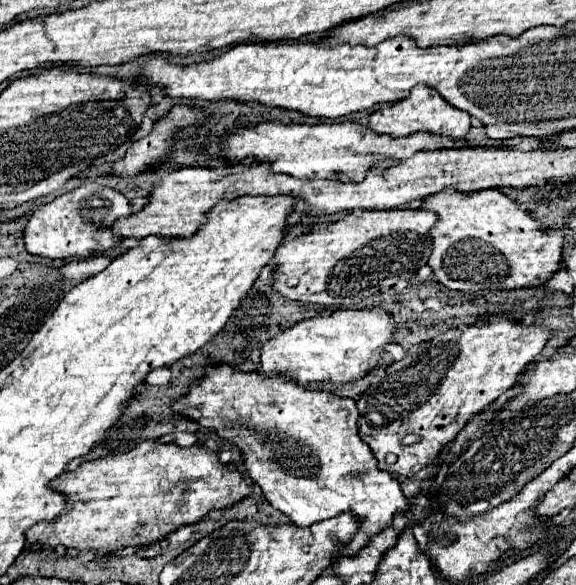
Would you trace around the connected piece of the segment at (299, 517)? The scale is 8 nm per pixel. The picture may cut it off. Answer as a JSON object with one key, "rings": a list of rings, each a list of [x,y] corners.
{"rings":[[[226,364],[208,368],[206,376],[194,384],[182,400],[172,406],[176,412],[200,422],[204,428],[214,430],[218,436],[234,442],[244,452],[244,462],[250,478],[262,488],[266,500],[282,510],[290,520],[304,528],[320,520],[334,518],[342,512],[352,512],[360,518],[358,532],[348,544],[338,544],[338,556],[356,556],[368,542],[392,526],[392,520],[398,512],[410,508],[408,498],[402,492],[400,482],[378,470],[378,462],[366,442],[358,436],[358,410],[354,400],[340,398],[330,392],[308,390],[284,376],[260,376],[258,372],[236,372]]]}

